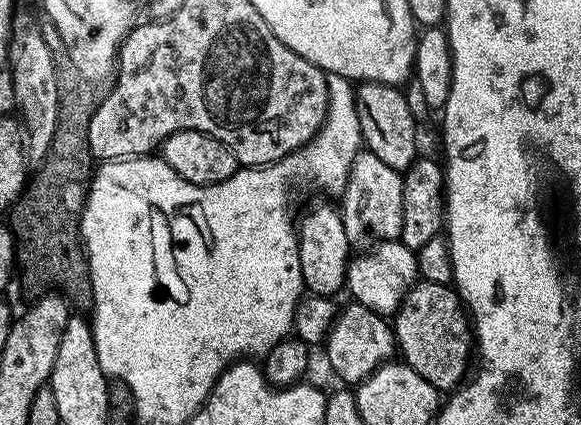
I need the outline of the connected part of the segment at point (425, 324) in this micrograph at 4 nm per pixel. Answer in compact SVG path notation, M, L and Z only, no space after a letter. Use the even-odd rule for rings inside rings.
M418 280L401 300L391 324L404 364L419 371L427 383L439 391L452 391L466 380L471 369L475 338L469 314L453 285Z

